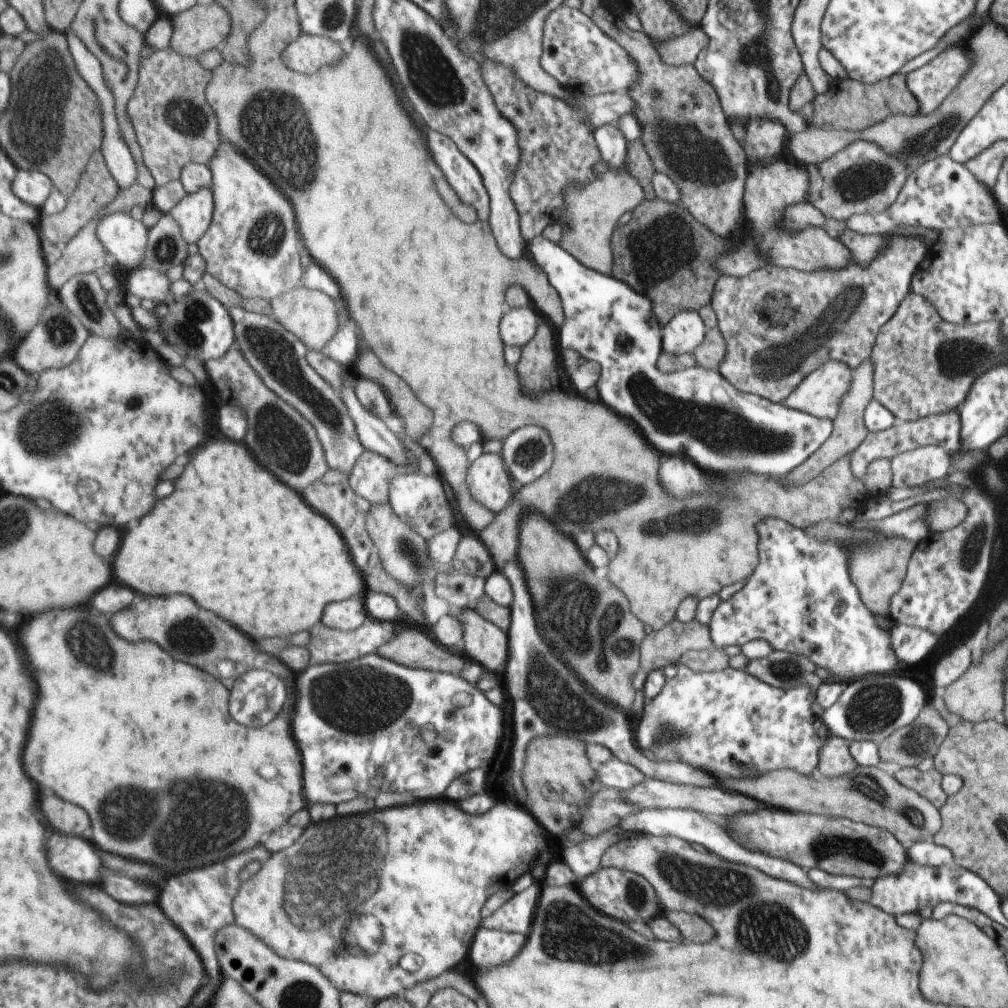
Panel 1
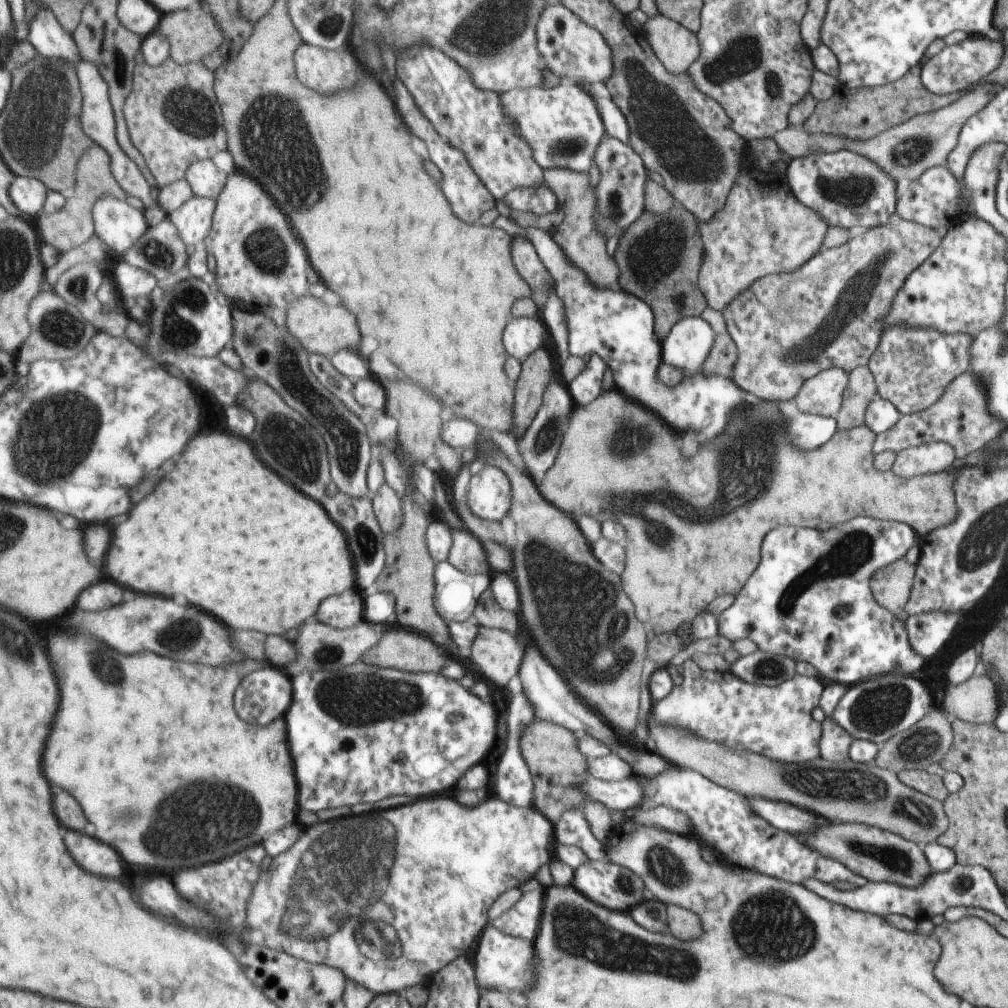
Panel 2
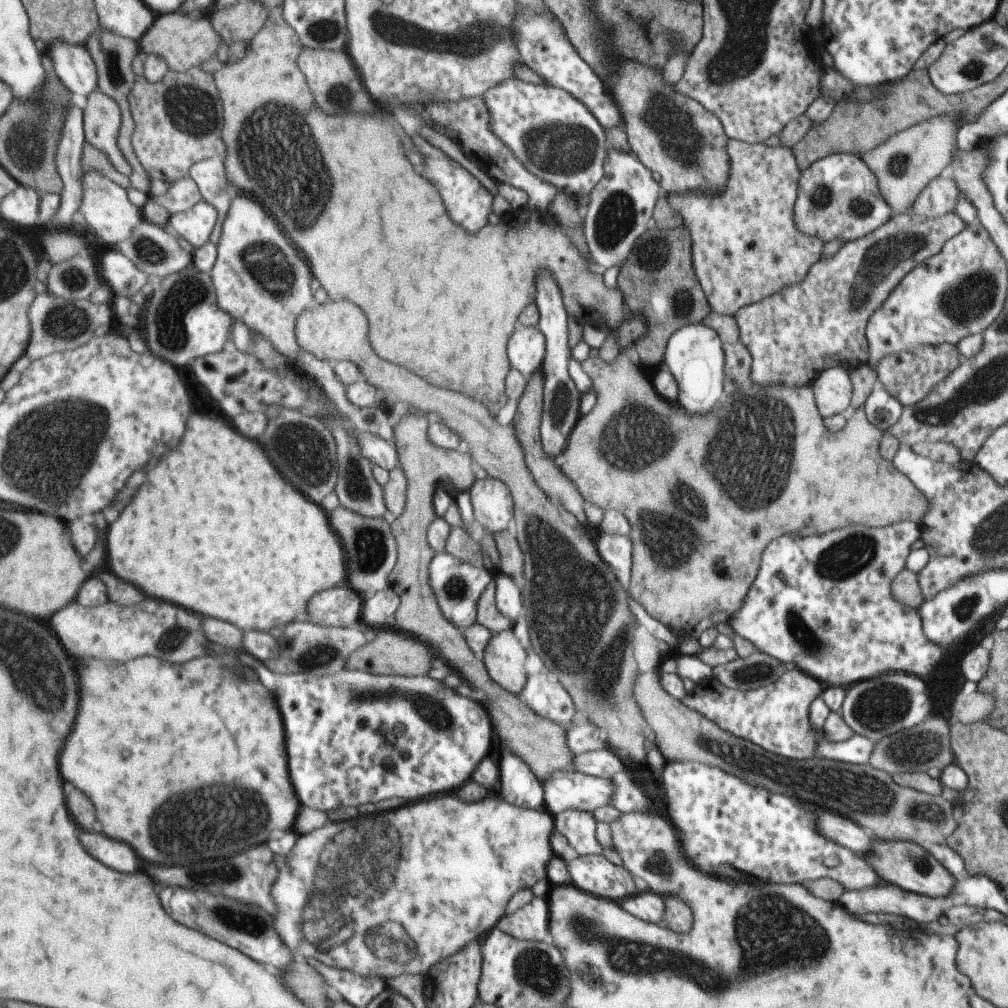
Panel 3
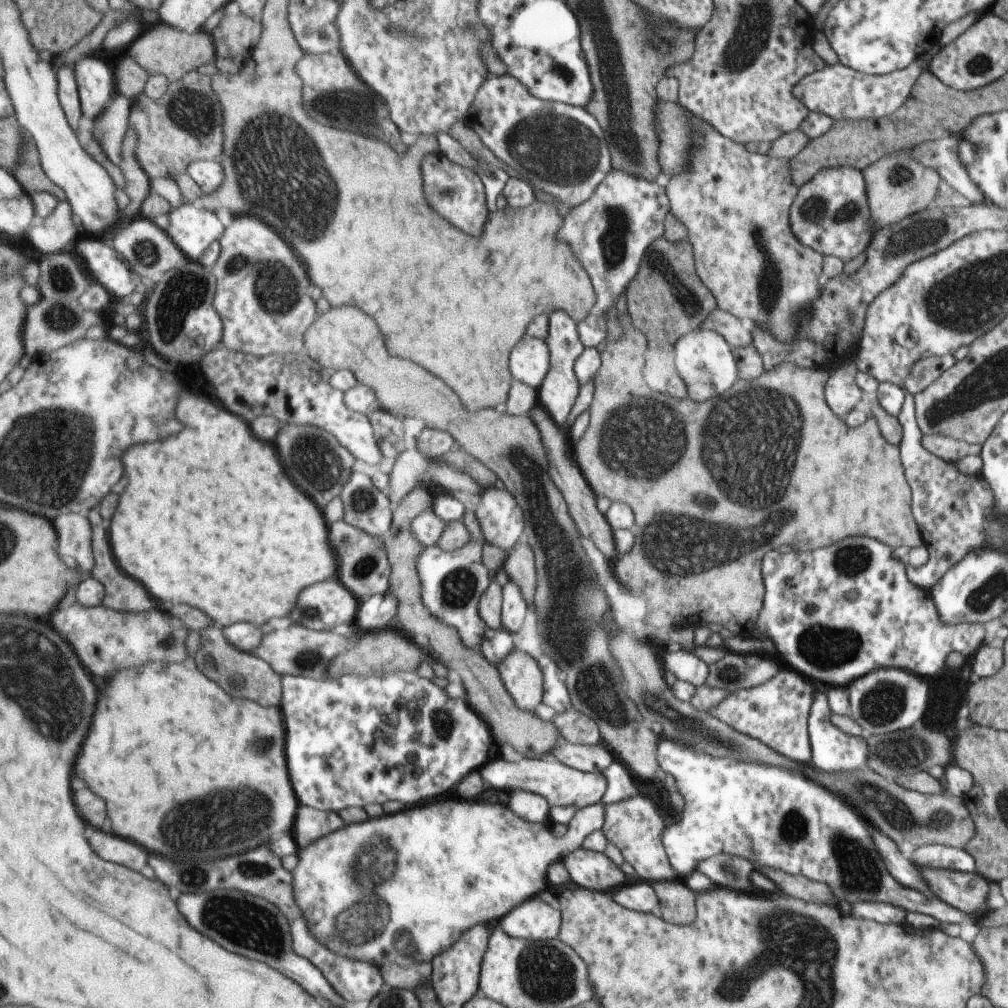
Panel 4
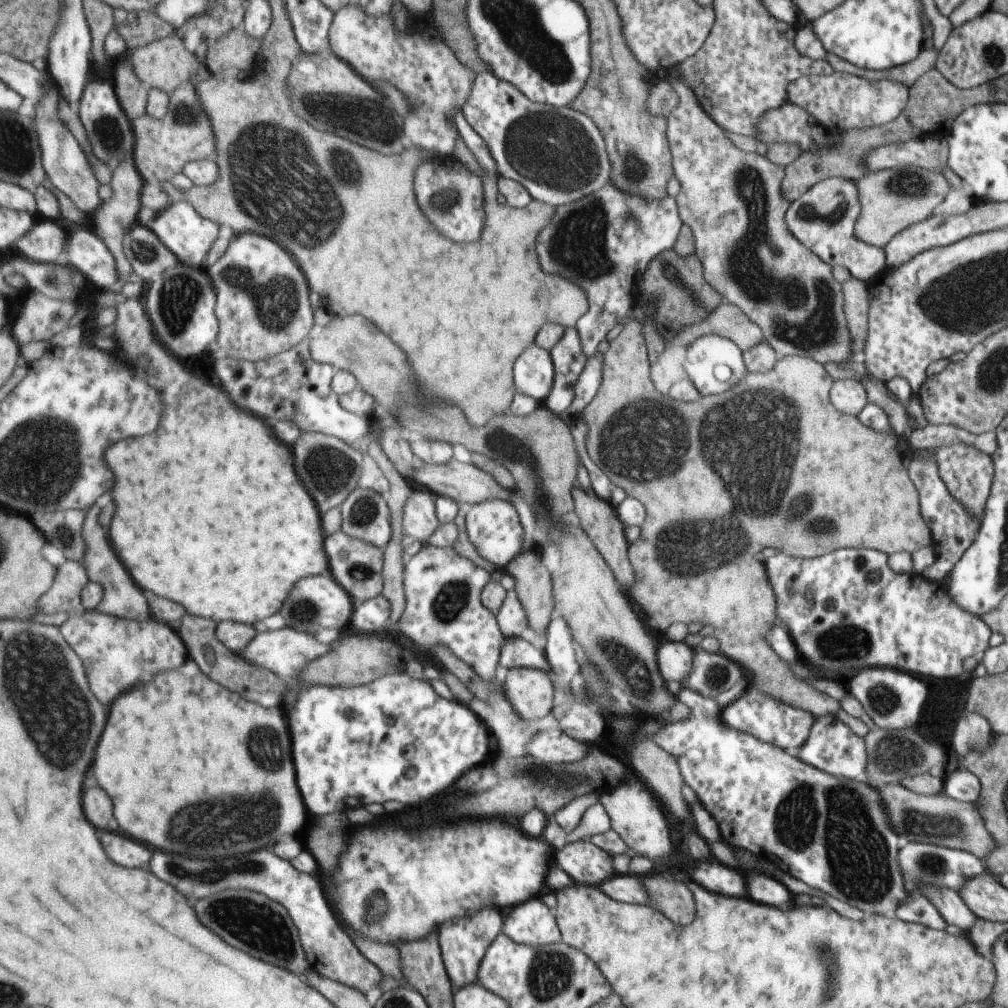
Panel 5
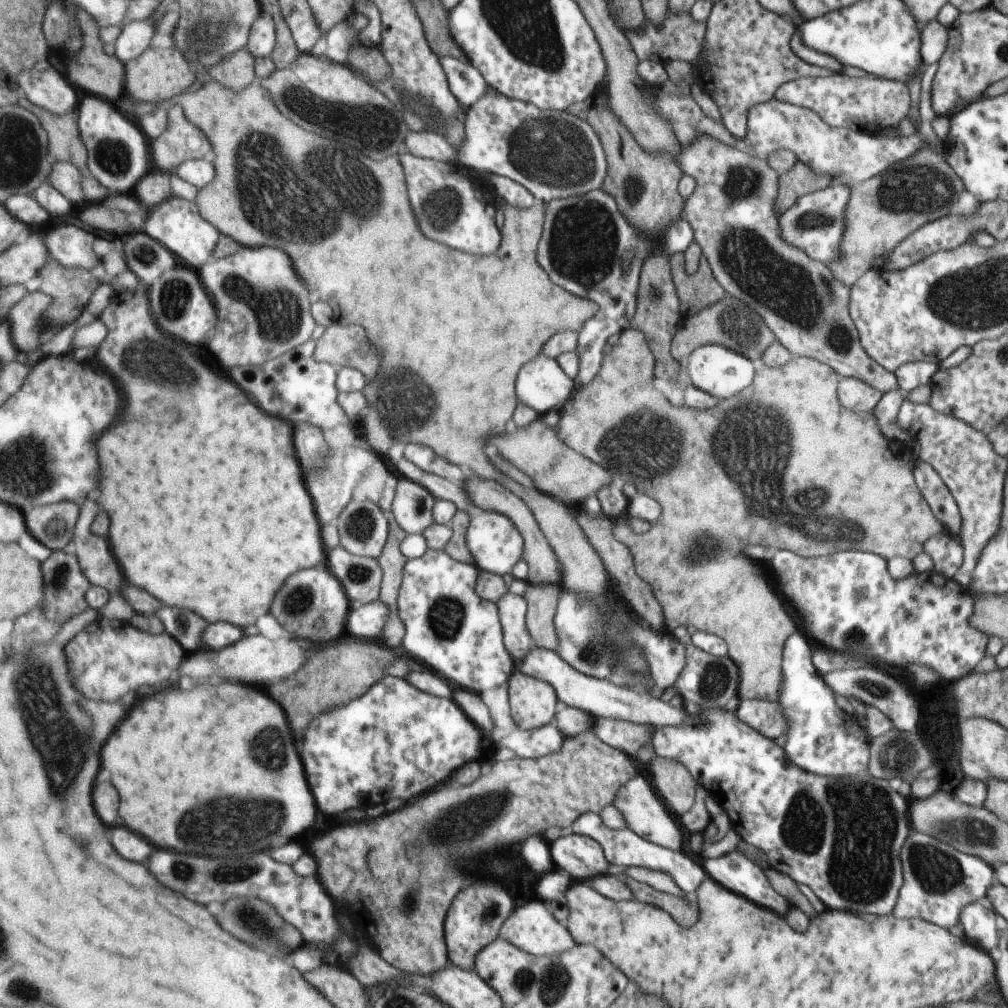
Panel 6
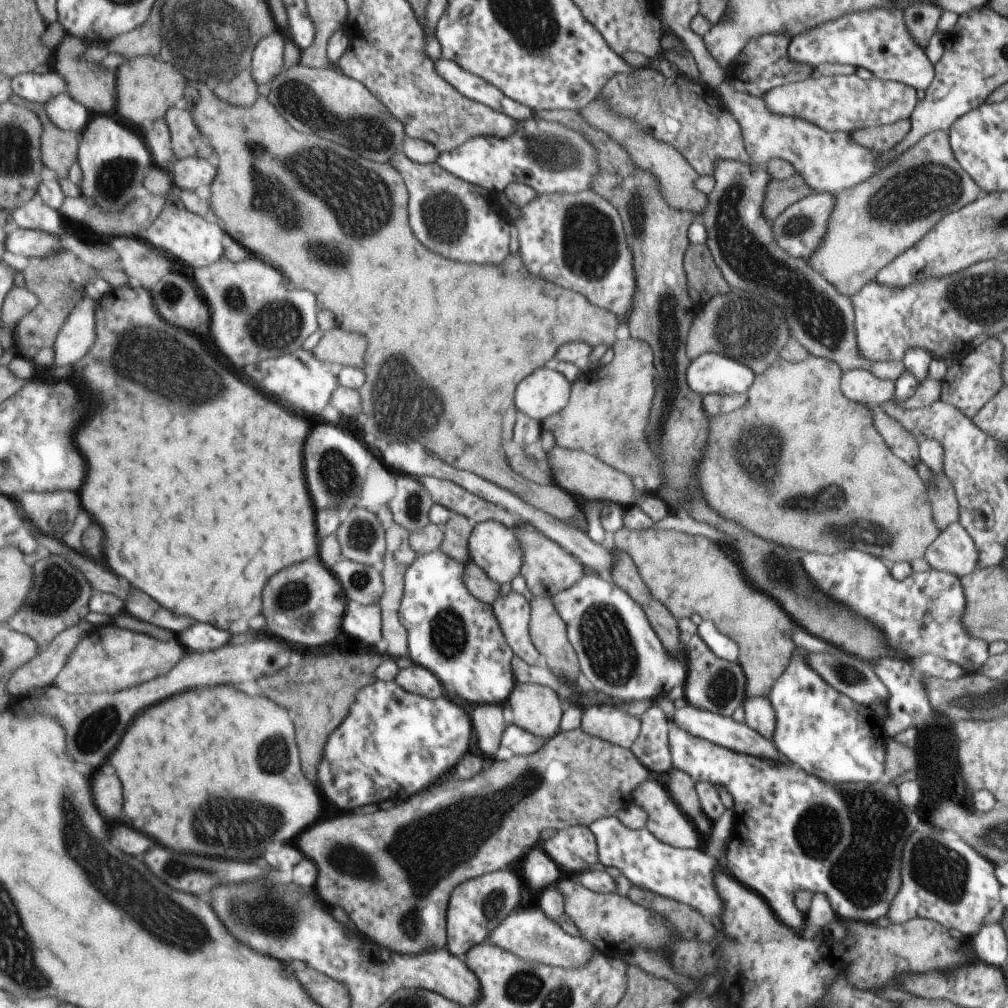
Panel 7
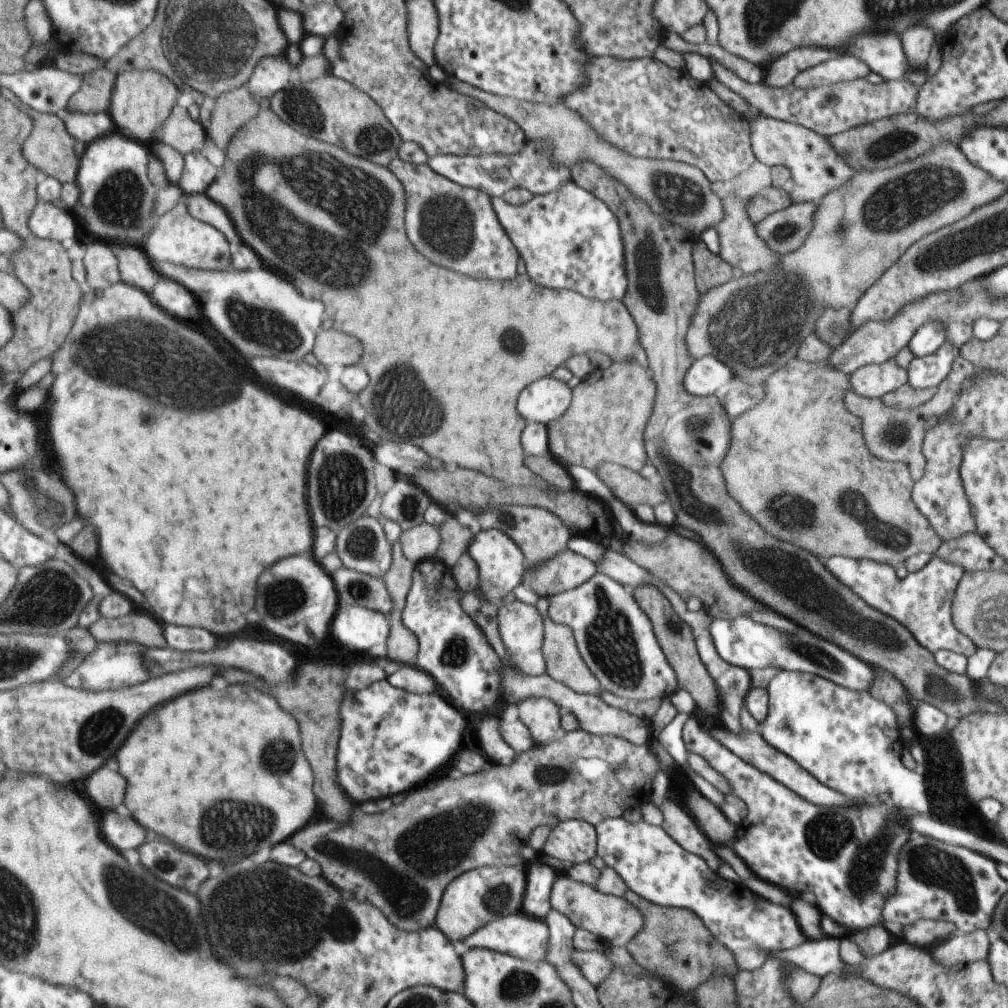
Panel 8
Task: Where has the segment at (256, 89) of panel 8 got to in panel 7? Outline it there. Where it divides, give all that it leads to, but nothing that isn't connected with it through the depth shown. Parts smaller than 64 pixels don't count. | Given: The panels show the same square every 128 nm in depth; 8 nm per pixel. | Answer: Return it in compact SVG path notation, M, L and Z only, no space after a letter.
M281 30L263 37L252 52L252 75L261 84L271 86L272 80L286 68L285 39Z

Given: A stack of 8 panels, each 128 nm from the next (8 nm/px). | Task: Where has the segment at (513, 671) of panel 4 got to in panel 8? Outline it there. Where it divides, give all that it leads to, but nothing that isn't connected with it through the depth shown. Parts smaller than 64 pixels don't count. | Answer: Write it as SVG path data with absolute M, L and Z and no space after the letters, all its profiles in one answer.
M547 697L526 698L516 704L517 718L527 727L537 746L552 743L559 730L559 710Z

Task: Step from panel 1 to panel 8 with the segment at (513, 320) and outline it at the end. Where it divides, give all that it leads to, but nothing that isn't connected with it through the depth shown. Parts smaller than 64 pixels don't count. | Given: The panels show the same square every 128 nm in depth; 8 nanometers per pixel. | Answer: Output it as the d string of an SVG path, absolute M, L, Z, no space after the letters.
M549 374L521 392L517 408L521 408L521 416L525 416L525 420L547 424L555 422L567 410L569 396L565 383Z

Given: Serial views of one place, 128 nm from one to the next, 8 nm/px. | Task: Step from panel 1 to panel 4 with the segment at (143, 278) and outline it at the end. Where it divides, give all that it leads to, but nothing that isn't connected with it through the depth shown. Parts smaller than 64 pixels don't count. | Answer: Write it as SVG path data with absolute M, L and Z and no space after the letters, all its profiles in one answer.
M103 237L80 238L77 252L84 258L94 282L99 282L115 299L125 298L141 284L141 276Z

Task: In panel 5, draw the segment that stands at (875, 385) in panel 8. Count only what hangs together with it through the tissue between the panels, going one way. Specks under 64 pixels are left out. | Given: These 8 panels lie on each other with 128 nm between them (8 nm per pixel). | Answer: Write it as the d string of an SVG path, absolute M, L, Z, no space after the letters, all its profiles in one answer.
M833 380L829 400L837 411L845 415L854 416L865 406L866 390L864 385L855 380Z

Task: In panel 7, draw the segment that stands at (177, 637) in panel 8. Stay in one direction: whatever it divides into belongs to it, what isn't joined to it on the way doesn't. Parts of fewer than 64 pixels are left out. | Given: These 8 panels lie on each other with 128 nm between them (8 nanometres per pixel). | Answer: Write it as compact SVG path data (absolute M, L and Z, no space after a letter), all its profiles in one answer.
M213 624L191 625L191 628L188 628L178 638L184 646L193 652L217 650L217 648L223 648L225 644L231 642L231 634L227 630L213 626Z

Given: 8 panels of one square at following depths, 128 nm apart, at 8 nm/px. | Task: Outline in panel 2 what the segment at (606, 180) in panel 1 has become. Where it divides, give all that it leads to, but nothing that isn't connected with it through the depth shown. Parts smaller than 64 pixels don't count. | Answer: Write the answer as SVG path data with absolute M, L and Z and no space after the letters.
M549 167L544 170L545 184L556 195L559 208L563 212L563 219L552 229L551 237L565 256L588 276L594 285L601 288L619 289L619 276L615 261L605 249L605 236L595 226L596 212L594 188L587 183L585 173L572 171L563 167Z

